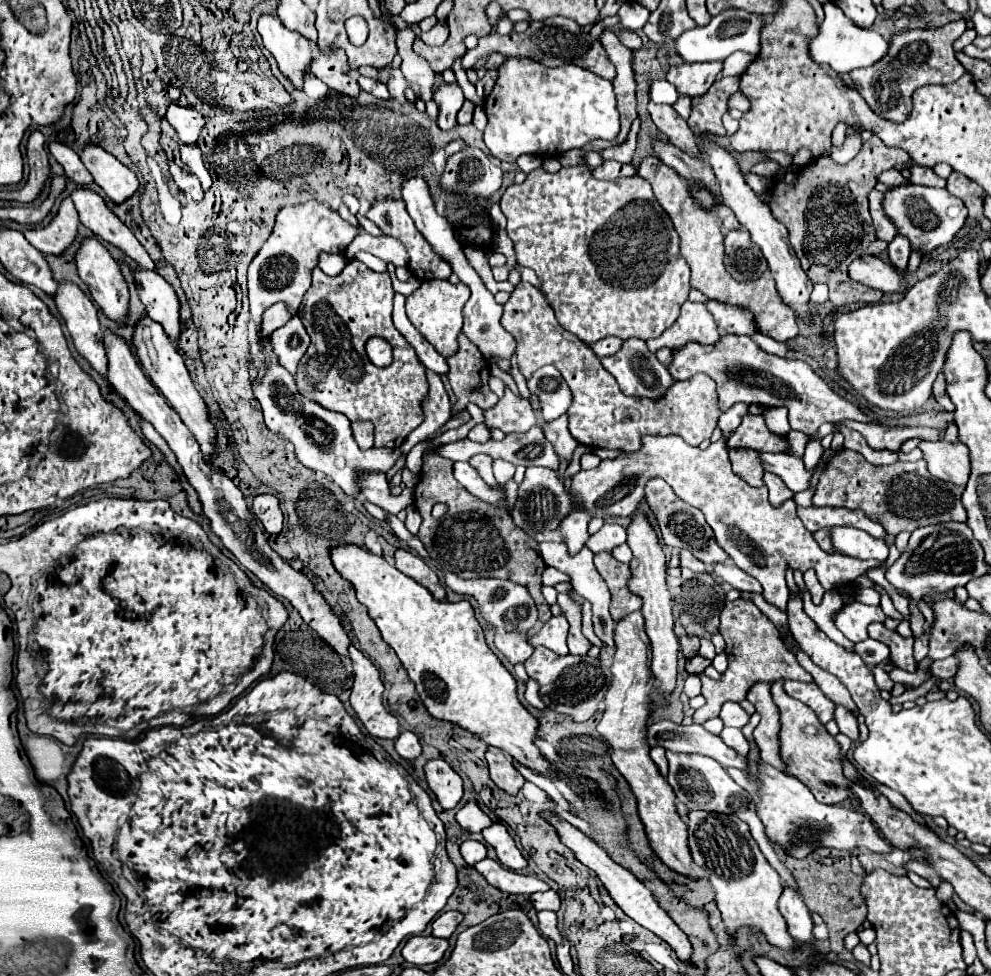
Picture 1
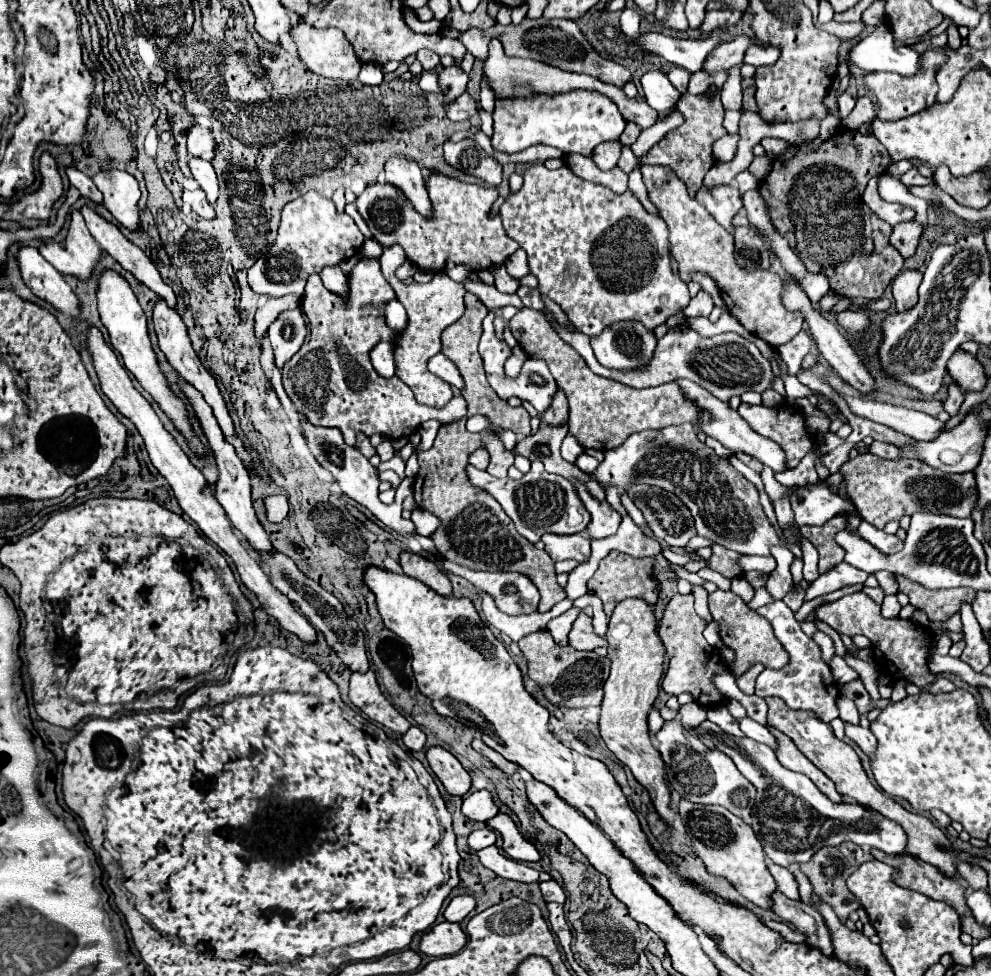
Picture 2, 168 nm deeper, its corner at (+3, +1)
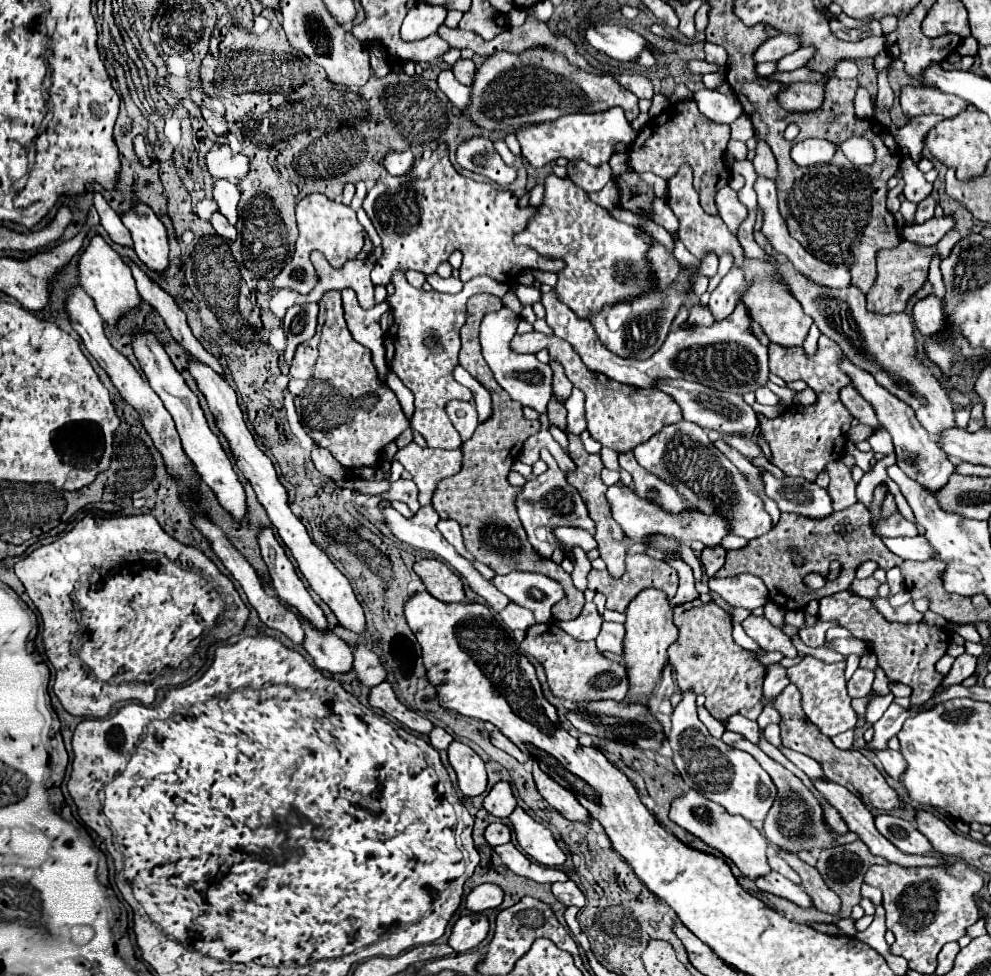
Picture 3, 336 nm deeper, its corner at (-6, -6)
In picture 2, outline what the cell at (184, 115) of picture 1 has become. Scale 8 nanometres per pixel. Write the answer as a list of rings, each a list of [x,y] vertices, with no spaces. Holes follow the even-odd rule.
[[[200,124],[192,126],[190,132],[188,132],[188,152],[196,158],[202,158],[202,160],[212,160],[214,154],[216,154],[216,140],[212,136],[210,130],[202,128]]]

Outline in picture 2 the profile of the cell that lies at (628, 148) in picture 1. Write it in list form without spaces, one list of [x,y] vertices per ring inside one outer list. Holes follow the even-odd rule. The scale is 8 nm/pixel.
[[[624,146],[622,148],[622,156],[620,156],[620,162],[618,162],[618,166],[626,172],[626,174],[630,174],[636,166],[638,166],[638,162],[636,162],[636,156],[632,154],[632,150],[630,150],[630,146]]]

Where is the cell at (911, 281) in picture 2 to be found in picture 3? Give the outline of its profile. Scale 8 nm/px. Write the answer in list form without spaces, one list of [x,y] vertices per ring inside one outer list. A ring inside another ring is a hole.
[[[931,293],[923,299],[919,299],[915,305],[913,305],[913,321],[915,321],[915,327],[923,333],[923,335],[935,335],[937,331],[941,331],[945,327],[945,321],[943,321],[943,309],[941,309],[941,299]]]

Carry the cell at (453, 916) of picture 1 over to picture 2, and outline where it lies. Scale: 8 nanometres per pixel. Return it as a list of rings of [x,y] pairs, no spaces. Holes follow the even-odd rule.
[[[462,894],[462,896],[452,898],[448,908],[444,910],[444,916],[450,922],[462,922],[474,910],[474,906],[476,906],[476,898],[468,896],[468,894]]]

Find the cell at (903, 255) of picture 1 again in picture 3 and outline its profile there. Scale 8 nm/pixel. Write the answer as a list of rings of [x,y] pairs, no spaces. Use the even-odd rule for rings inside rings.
[[[943,217],[943,219],[929,219],[921,225],[907,225],[903,227],[903,239],[923,245],[923,247],[933,247],[941,241],[941,237],[953,227],[953,219],[951,217]]]

